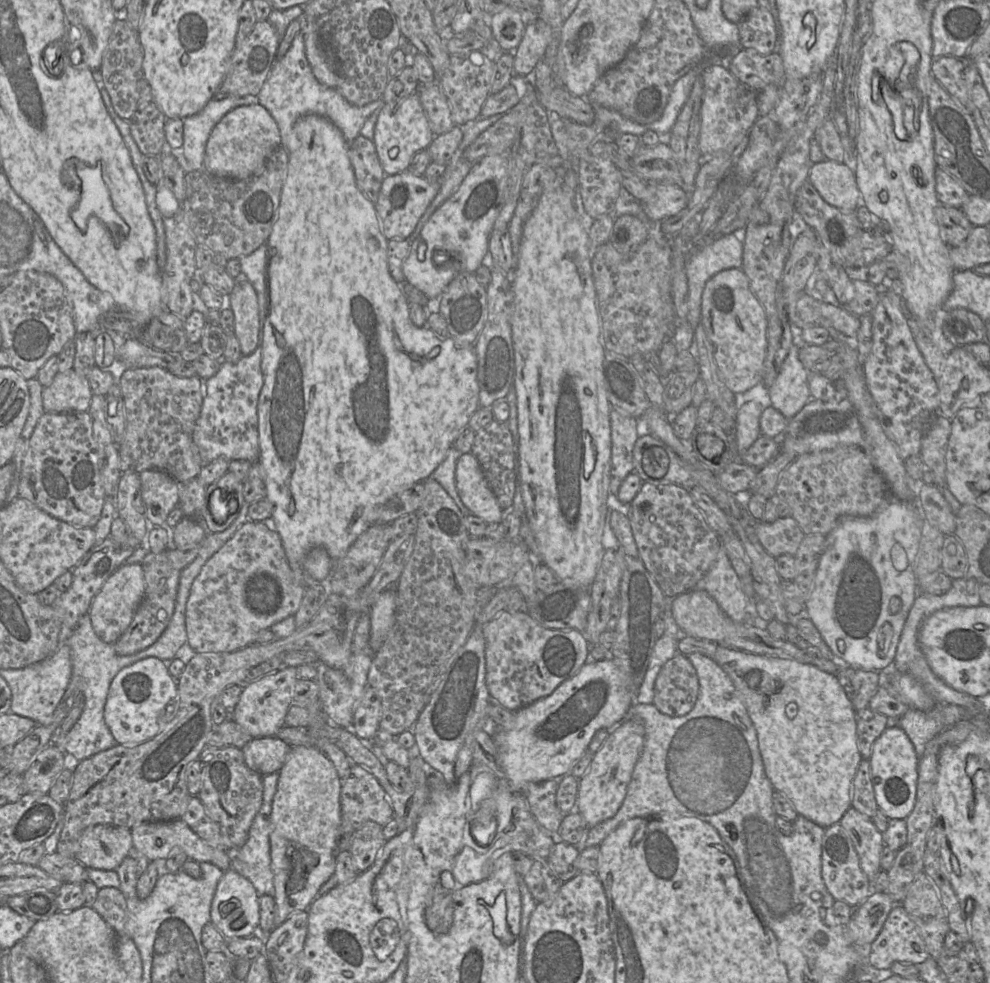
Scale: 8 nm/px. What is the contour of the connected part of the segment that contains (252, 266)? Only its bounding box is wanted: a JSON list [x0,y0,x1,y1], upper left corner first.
[239,243,268,342]

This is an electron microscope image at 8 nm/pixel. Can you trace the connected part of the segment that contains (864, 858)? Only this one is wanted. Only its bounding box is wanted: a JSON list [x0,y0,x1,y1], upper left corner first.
[840,807,885,882]

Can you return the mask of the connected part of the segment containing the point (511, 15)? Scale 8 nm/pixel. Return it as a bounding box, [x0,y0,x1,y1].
[489,8,525,52]

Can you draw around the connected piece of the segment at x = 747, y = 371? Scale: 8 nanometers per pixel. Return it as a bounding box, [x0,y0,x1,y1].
[701,268,767,394]

